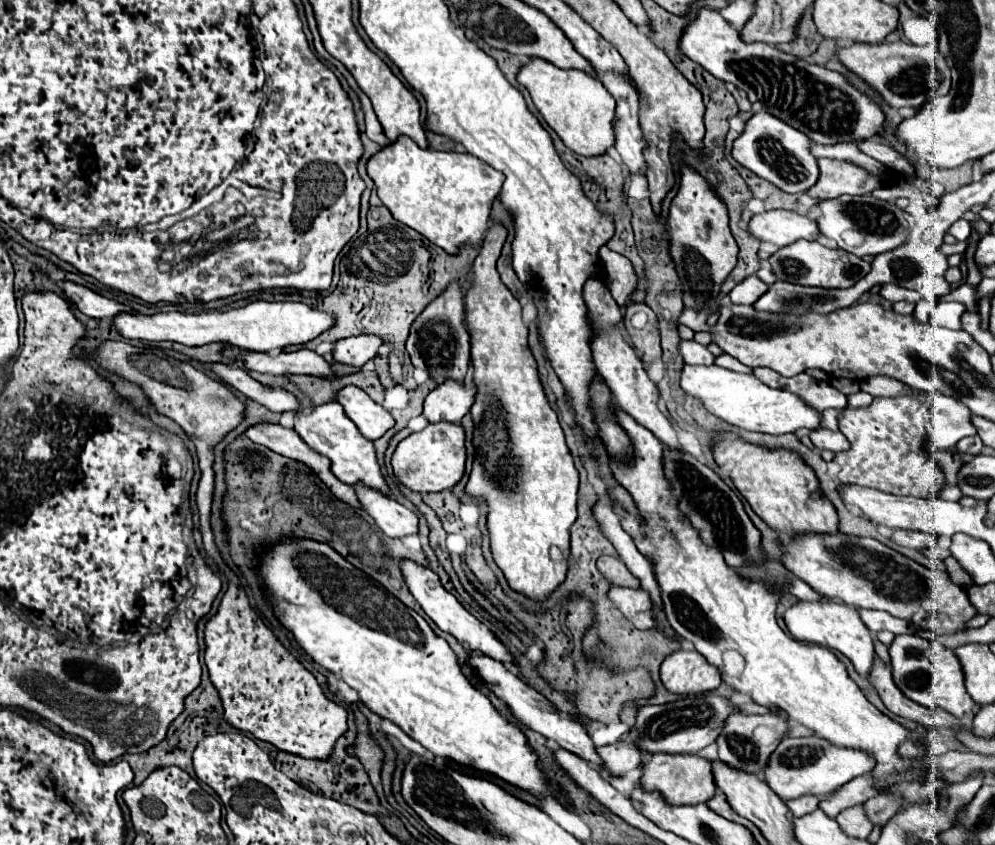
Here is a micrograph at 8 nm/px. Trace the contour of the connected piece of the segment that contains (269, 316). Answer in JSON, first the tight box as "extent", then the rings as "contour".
{"extent":[114,302,334,352],"contour":[[[252,302],[238,310],[226,312],[202,312],[202,314],[182,314],[182,312],[160,312],[146,316],[142,312],[118,312],[114,316],[114,326],[124,338],[140,338],[148,342],[180,342],[186,346],[202,346],[212,342],[230,342],[246,350],[270,352],[282,350],[288,344],[304,344],[334,324],[334,316],[314,310],[298,302]]]}

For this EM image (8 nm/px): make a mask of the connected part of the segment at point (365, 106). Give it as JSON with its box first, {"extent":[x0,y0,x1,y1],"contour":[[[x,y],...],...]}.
{"extent":[352,84,390,146],"contour":[[[352,84],[352,90],[358,94],[358,98],[360,98],[360,102],[362,102],[362,110],[364,110],[364,122],[366,122],[366,136],[370,138],[370,140],[374,140],[376,144],[380,144],[380,146],[386,146],[386,144],[390,144],[390,140],[384,136],[384,132],[382,132],[382,126],[380,126],[380,122],[378,122],[378,118],[376,118],[376,114],[374,114],[374,110],[372,110],[372,104],[370,104],[370,98],[356,86],[356,84]]]}

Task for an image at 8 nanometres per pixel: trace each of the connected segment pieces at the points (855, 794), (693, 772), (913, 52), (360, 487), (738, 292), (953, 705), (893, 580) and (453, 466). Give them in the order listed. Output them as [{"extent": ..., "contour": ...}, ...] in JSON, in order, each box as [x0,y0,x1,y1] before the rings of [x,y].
[{"extent":[820,776,876,818],"contour":[[[860,776],[850,780],[848,784],[844,784],[842,788],[838,788],[828,800],[820,802],[820,808],[830,816],[836,818],[842,810],[852,808],[856,804],[862,804],[864,800],[876,796],[876,788],[872,788],[872,784],[868,784],[868,776]]]},{"extent":[640,754,716,806],"contour":[[[652,754],[652,758],[642,766],[640,786],[646,792],[662,794],[662,798],[672,806],[696,806],[696,804],[708,802],[716,792],[710,760],[700,756]]]},{"extent":[834,40,950,108],"contour":[[[902,40],[894,44],[852,44],[838,46],[834,58],[876,90],[892,108],[920,108],[926,100],[946,94],[950,88],[950,68],[936,46],[916,46]]]},{"extent":[354,482,418,538],"contour":[[[362,482],[354,484],[360,506],[374,518],[376,526],[390,538],[402,538],[406,534],[418,532],[418,516],[392,500],[390,496],[370,488]]]},{"extent":[730,276,768,304],"contour":[[[748,276],[746,280],[742,280],[740,284],[736,284],[730,290],[730,300],[734,304],[752,304],[758,300],[758,296],[762,296],[762,292],[766,292],[768,286],[758,278],[758,276]]]},{"extent":[890,634,976,722],"contour":[[[902,634],[896,636],[890,644],[890,658],[894,682],[910,700],[930,708],[944,708],[946,712],[952,712],[964,722],[970,722],[974,718],[976,702],[966,692],[964,672],[952,648],[946,648],[916,634]]]},{"extent":[784,532,978,634],"contour":[[[838,532],[838,536],[796,536],[790,544],[784,544],[784,566],[794,572],[800,580],[810,584],[816,592],[850,604],[854,608],[884,610],[896,618],[906,620],[914,628],[930,630],[932,634],[958,634],[968,630],[966,624],[978,614],[976,606],[970,602],[966,588],[952,582],[948,572],[934,572],[896,550],[880,544],[872,538],[856,538]]]},{"extent":[392,424,466,492],"contour":[[[428,424],[422,432],[404,438],[392,454],[394,476],[414,492],[440,492],[452,488],[464,476],[466,446],[460,424]]]}]

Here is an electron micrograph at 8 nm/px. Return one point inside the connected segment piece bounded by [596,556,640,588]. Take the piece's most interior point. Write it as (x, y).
(612, 568)

